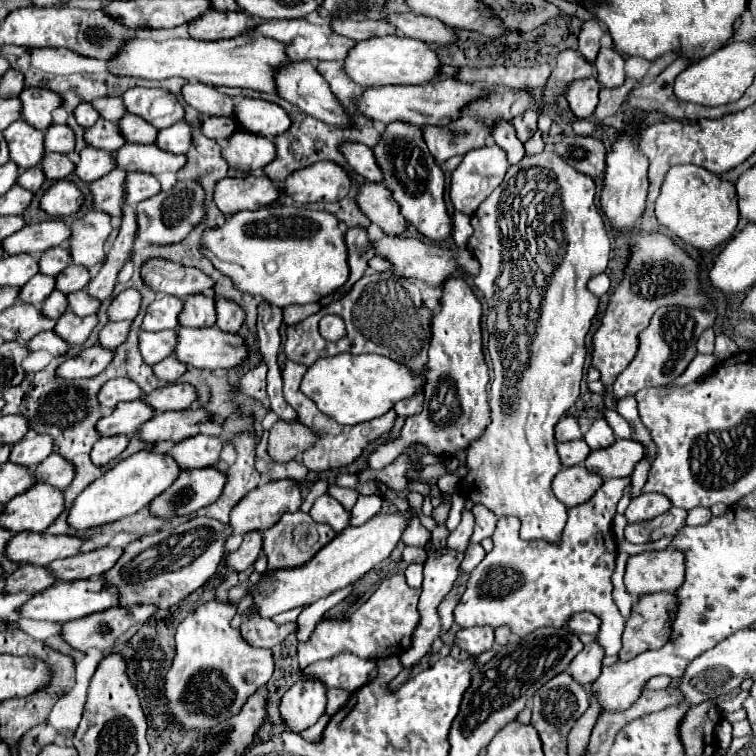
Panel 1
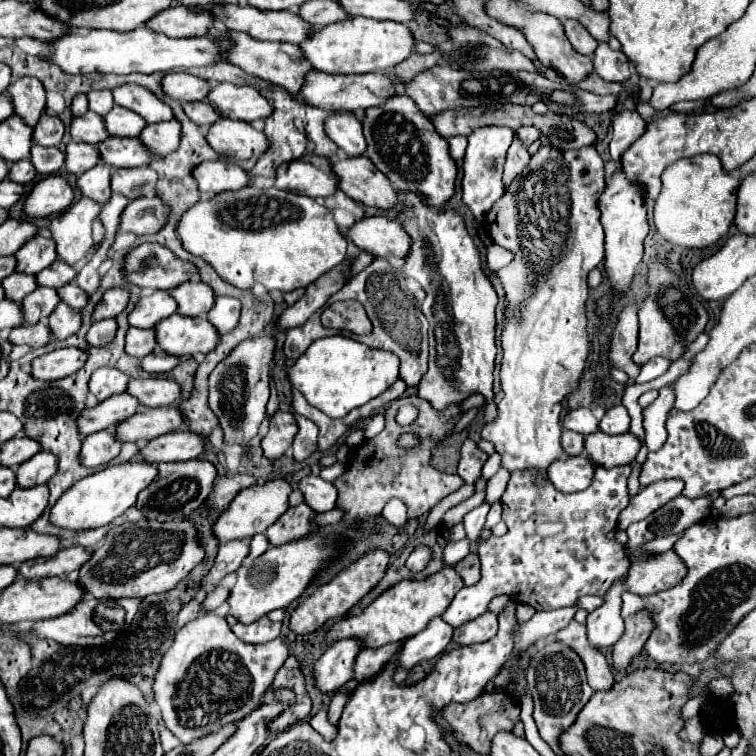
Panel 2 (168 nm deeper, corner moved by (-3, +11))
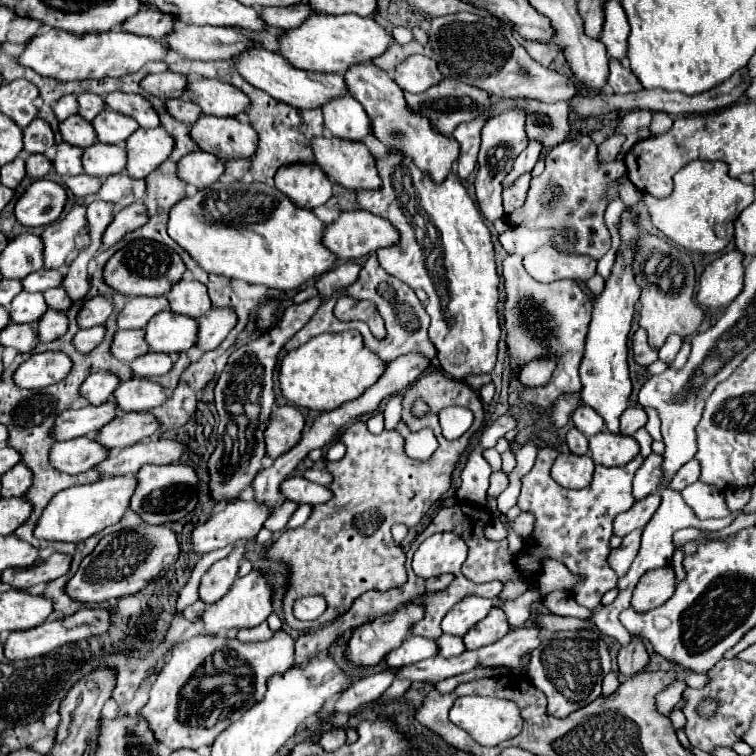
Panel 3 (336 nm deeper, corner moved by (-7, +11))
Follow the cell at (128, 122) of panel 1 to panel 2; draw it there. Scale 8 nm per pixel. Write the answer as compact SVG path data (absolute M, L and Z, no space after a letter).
M114 106L106 116L104 116L104 126L110 136L116 138L136 138L138 132L146 126L146 122L136 114L130 112L122 106Z

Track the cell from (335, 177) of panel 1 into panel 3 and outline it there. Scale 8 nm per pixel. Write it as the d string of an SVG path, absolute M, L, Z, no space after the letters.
M290 164L278 168L276 188L302 208L322 206L332 196L332 182L316 164Z

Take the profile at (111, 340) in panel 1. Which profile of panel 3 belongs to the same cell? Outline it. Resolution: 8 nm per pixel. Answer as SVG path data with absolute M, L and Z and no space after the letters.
M94 326L94 328L90 328L90 330L80 330L80 332L74 336L72 344L74 344L74 348L76 348L78 352L86 354L86 352L92 352L92 350L104 340L104 336L106 336L106 326Z

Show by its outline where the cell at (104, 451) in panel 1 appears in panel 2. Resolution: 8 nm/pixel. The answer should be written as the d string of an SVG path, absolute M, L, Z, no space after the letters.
M102 430L82 440L78 458L86 468L98 468L106 466L118 454L120 454L120 442L114 440L114 434L110 430Z

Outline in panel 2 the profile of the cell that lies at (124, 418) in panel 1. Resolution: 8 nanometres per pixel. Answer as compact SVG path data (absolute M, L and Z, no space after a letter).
M114 394L108 400L96 404L94 408L84 408L80 412L80 416L76 418L76 426L78 432L82 436L100 432L100 430L108 430L114 428L116 424L120 424L122 420L126 420L126 416L132 416L134 412L138 412L140 404L130 396L130 394Z

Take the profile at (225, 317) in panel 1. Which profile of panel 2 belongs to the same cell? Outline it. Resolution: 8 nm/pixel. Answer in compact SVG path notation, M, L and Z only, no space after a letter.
M218 296L216 304L212 306L212 310L208 312L206 318L210 320L210 324L214 324L214 328L220 336L228 334L238 324L240 304L238 304L238 300L230 298L230 296Z

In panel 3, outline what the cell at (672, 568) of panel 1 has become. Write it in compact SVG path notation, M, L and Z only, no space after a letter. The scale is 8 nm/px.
M670 564L664 568L650 570L640 578L640 582L634 588L632 608L636 612L658 608L674 594L674 588L676 588L676 572L674 568L670 568Z

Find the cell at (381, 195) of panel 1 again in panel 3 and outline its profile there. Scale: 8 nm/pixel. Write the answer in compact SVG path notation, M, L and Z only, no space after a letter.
M322 136L314 138L312 142L316 164L326 172L332 182L344 186L346 190L358 192L358 190L378 190L382 186L382 180L376 170L376 160L370 154L370 150L362 142L350 142L350 140L340 140L332 136Z

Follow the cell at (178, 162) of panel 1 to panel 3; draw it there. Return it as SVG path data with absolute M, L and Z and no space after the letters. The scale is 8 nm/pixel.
M96 142L84 150L82 164L86 174L106 178L126 170L126 150L122 146Z

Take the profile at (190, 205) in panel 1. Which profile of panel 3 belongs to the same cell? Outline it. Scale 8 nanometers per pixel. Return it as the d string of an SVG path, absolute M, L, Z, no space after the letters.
M142 202L130 204L126 208L122 208L120 212L114 214L114 220L110 222L110 226L104 232L104 246L112 246L116 242L120 242L126 234L142 228L146 224L148 216L146 216L146 206Z

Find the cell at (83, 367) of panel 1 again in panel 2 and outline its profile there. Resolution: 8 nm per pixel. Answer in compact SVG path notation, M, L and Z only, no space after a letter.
M60 348L32 360L32 376L36 380L58 380L74 374L86 362L86 352L78 348Z

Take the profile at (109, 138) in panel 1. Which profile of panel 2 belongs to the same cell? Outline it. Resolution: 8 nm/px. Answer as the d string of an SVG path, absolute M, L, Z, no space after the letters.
M86 112L84 116L78 116L70 124L70 136L72 140L86 142L86 144L98 144L106 140L106 126L102 124L102 116L94 116L94 112Z

